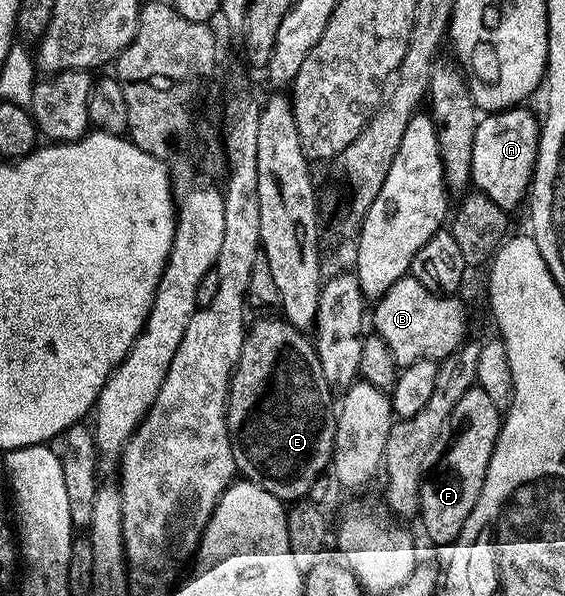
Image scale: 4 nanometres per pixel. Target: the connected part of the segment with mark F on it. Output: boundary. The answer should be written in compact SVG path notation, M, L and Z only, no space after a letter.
M476 387L465 392L463 399L459 399L459 403L453 408L451 421L455 432L452 434L449 448L445 451L443 463L438 464L422 480L419 491L421 525L435 544L452 546L463 531L463 523L467 523L483 491L487 467L491 463L495 443L501 434L502 420L502 410L497 409L495 403L491 403L491 398Z

